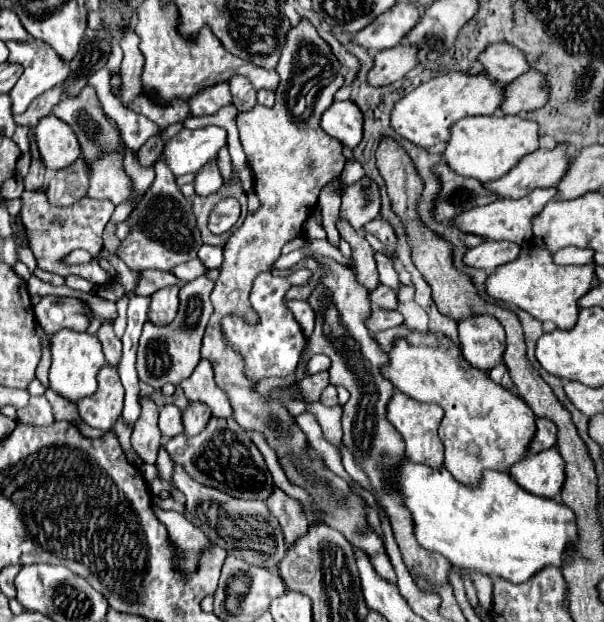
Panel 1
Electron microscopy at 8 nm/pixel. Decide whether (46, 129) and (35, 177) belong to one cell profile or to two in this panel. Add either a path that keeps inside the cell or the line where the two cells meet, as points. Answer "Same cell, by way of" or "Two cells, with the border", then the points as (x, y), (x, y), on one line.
Two cells, with the border (33, 128), (35, 142), (38, 146), (38, 151), (40, 157), (42, 158), (42, 163), (44, 163), (45, 170), (47, 172)

